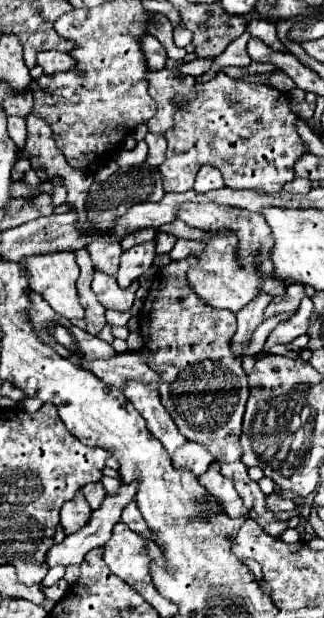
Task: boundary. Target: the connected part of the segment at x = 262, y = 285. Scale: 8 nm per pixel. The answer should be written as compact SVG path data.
M230 231L214 233L214 237L206 243L206 251L198 255L198 259L200 265L188 271L188 281L192 289L198 293L198 297L210 307L238 313L252 301L252 297L258 297L260 293L266 293L270 297L282 297L286 293L286 285L282 281L264 275L256 265L242 265L238 251L238 237Z

